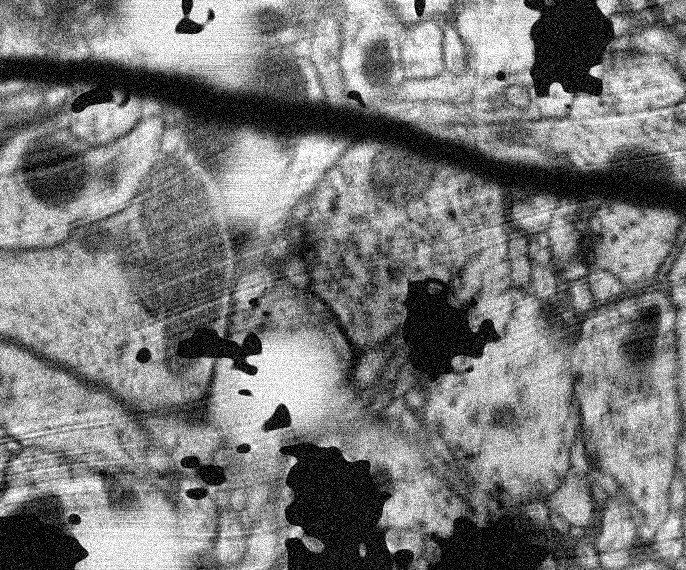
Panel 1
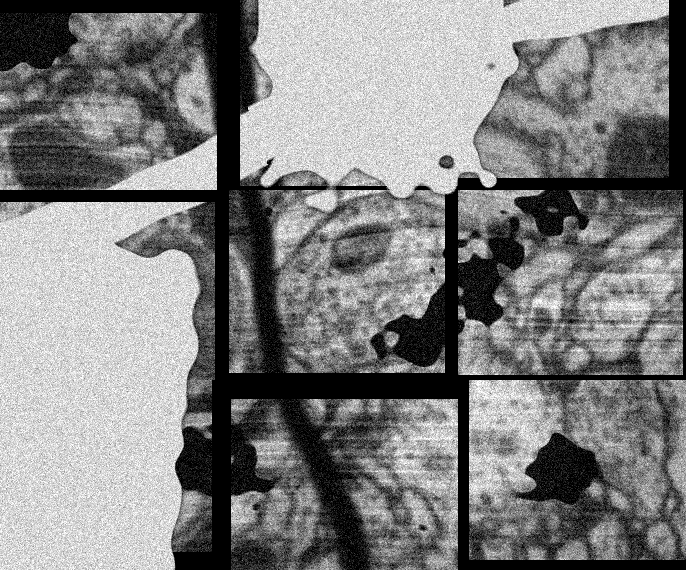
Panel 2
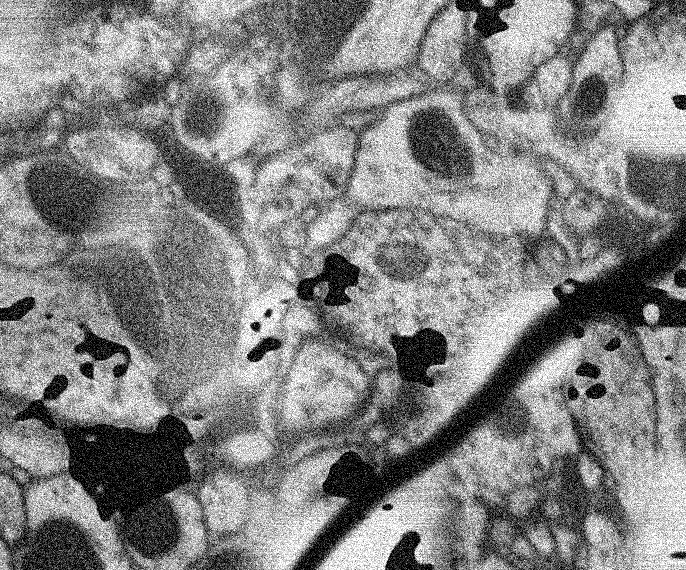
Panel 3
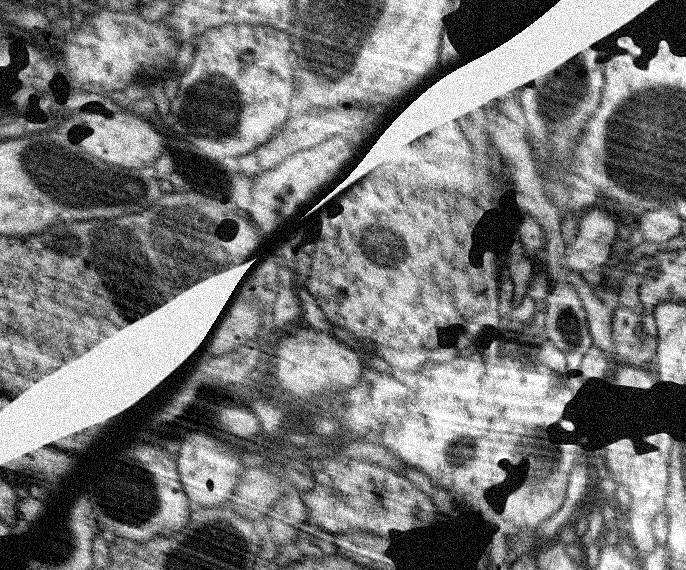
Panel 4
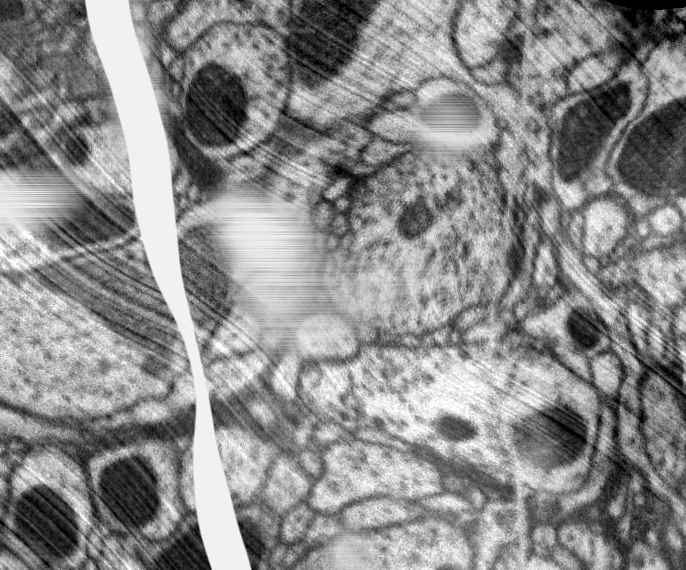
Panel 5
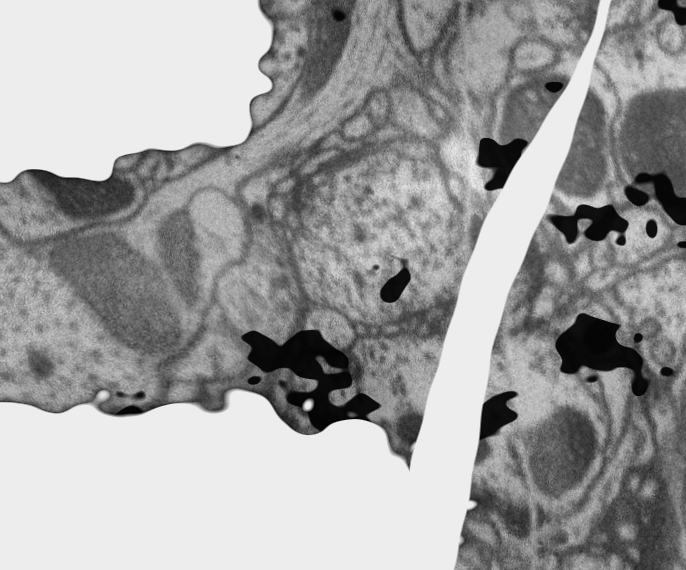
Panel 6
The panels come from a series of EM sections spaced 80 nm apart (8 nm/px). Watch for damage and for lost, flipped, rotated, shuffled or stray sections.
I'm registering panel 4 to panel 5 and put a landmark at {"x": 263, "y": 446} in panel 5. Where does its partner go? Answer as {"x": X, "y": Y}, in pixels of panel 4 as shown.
{"x": 248, "y": 450}

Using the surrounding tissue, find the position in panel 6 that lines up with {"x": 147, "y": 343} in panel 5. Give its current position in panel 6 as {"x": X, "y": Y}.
{"x": 136, "y": 342}

